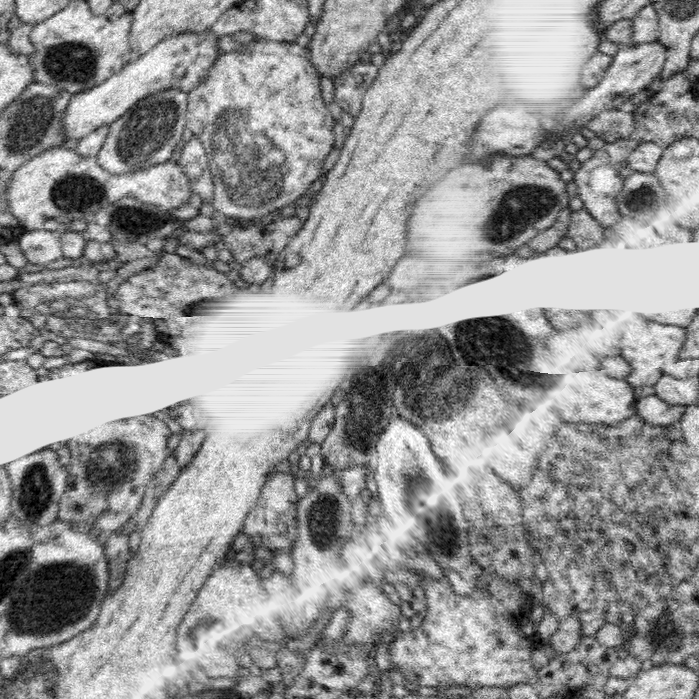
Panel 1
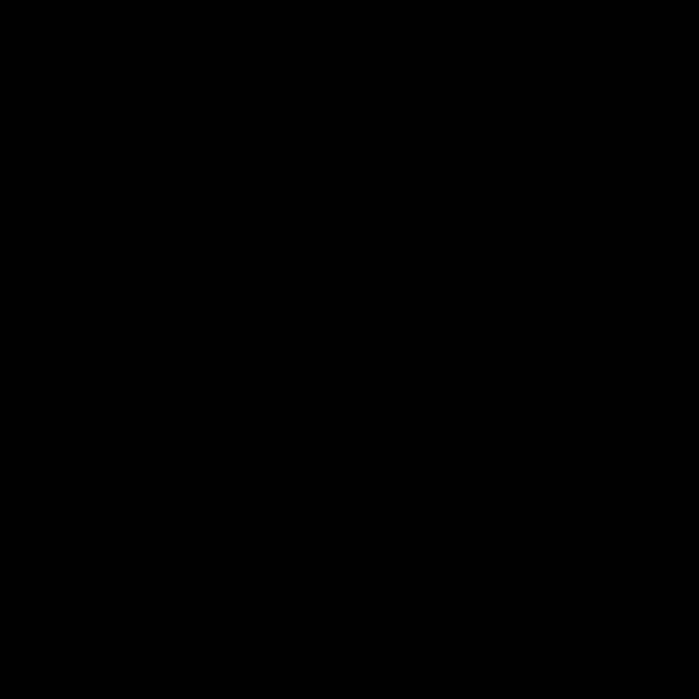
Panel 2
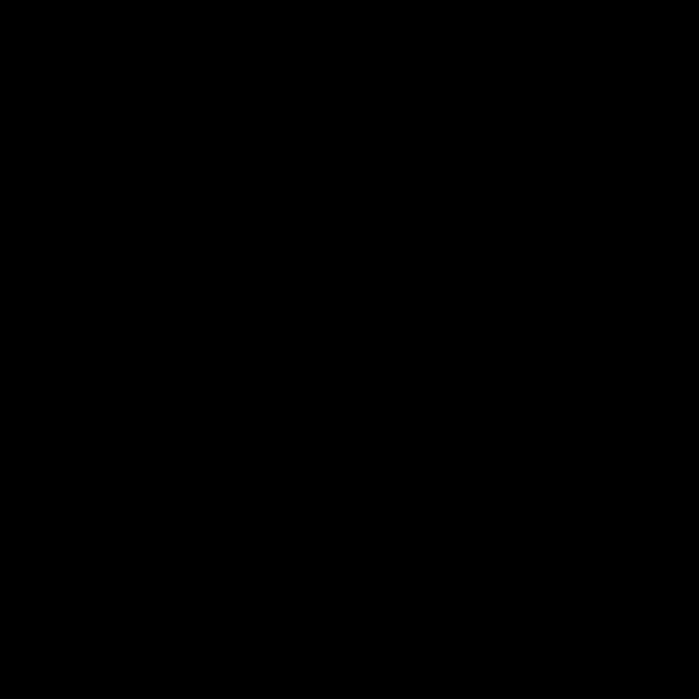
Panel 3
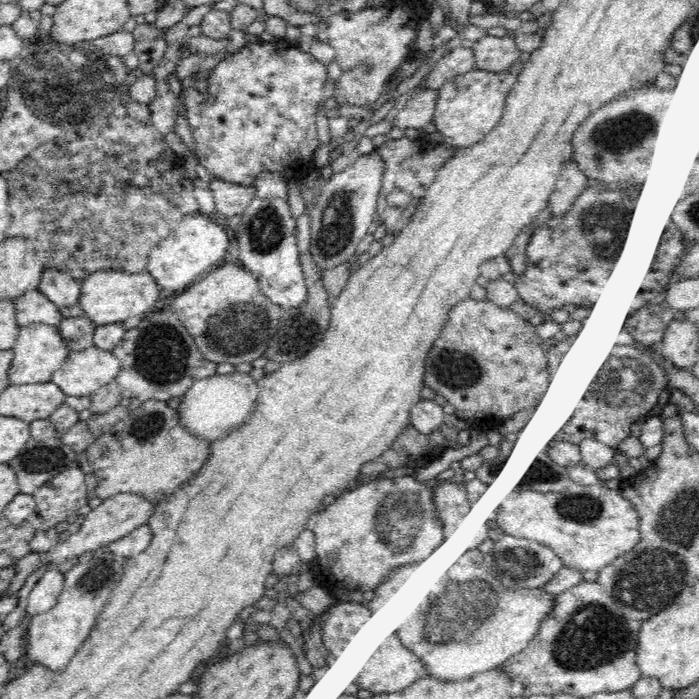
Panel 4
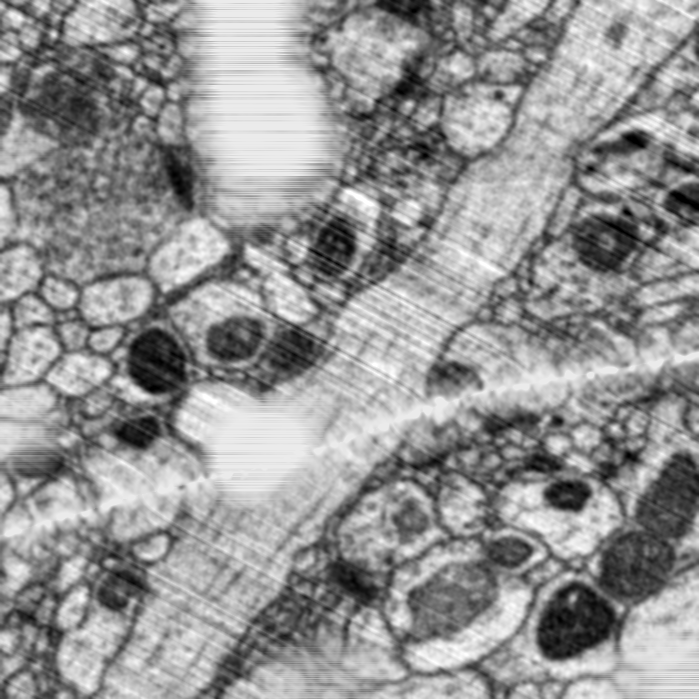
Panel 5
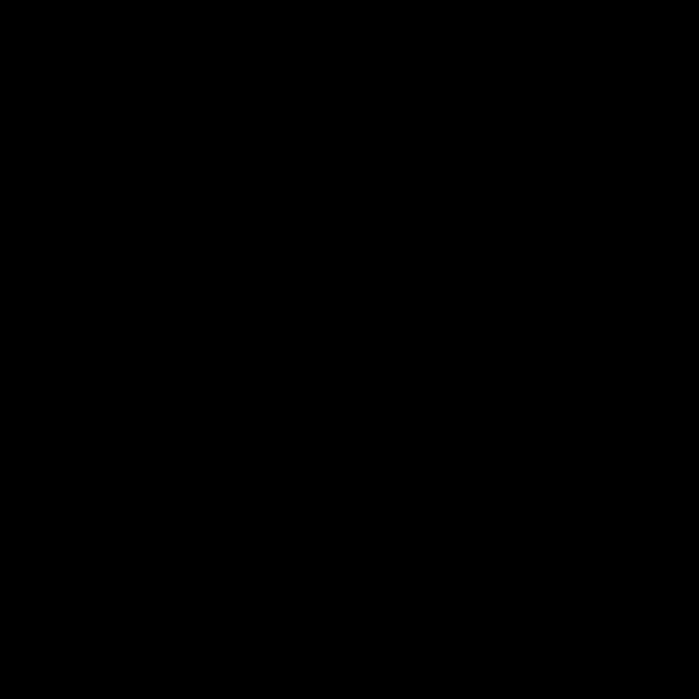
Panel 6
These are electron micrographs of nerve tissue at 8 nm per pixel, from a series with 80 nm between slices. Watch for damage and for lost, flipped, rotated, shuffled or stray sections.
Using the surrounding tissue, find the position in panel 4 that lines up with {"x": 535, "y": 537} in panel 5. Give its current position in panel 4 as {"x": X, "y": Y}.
{"x": 538, "y": 547}

